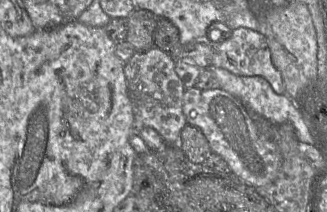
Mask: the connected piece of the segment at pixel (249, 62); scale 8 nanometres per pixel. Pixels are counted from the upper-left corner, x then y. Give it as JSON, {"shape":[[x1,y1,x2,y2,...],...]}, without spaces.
{"shape":[[240,27,222,43,211,45,213,66,239,76,261,76,277,94,286,93,281,73,271,60,267,39,260,32]]}

